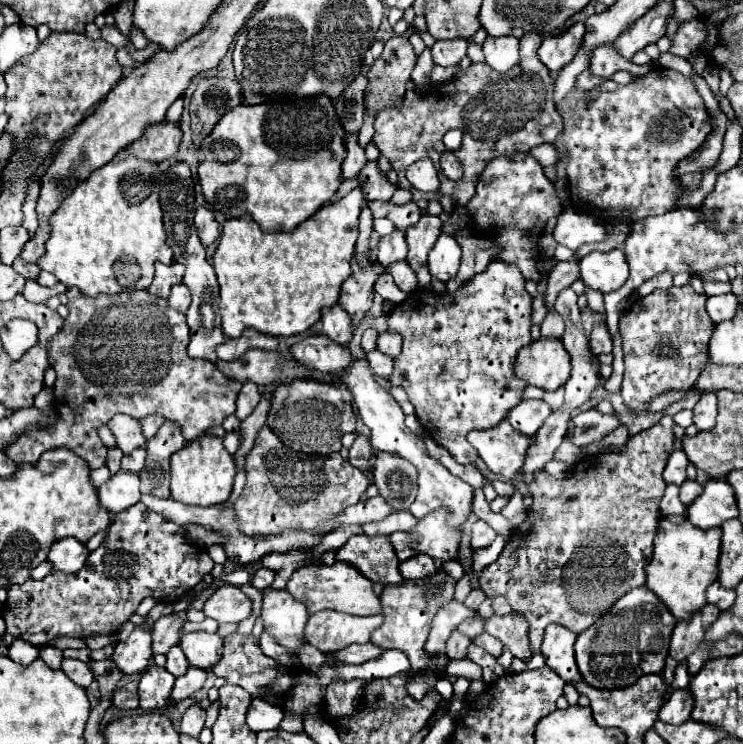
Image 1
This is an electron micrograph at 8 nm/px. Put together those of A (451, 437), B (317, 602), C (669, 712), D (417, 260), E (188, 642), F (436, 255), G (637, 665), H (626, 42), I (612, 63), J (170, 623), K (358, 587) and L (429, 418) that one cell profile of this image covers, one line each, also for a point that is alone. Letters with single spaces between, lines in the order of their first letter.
A L
B K
C
D
E
F
G
H
I
J

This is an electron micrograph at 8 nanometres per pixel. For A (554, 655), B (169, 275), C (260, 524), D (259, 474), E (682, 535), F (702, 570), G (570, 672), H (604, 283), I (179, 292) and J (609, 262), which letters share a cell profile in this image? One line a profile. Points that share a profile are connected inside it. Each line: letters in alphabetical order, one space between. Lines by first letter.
A G
B
C D
E F
H J
I

